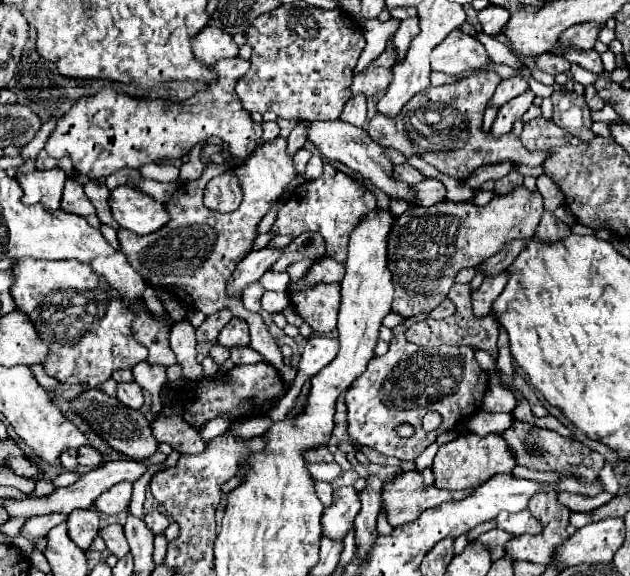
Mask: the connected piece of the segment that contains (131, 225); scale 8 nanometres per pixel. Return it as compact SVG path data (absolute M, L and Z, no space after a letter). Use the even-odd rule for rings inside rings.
M128 185L112 191L110 207L120 227L138 235L148 235L168 223L168 211L164 211L162 203Z

